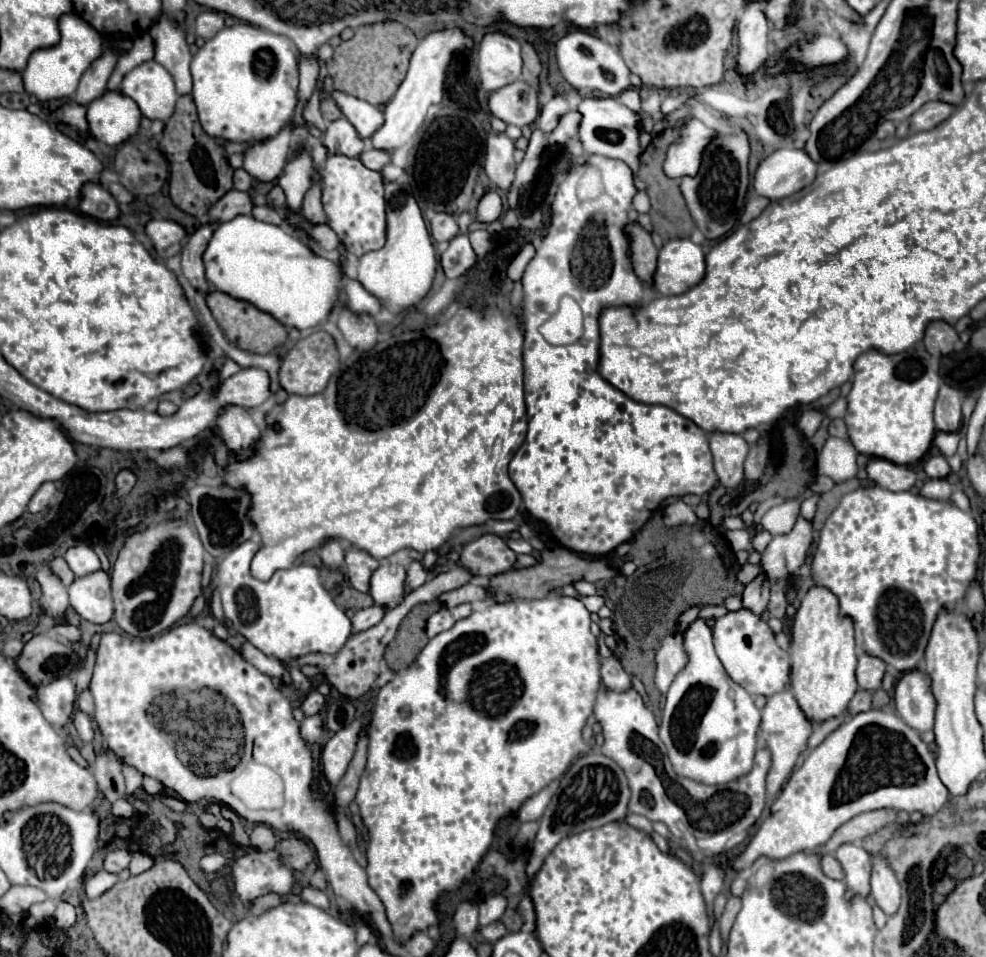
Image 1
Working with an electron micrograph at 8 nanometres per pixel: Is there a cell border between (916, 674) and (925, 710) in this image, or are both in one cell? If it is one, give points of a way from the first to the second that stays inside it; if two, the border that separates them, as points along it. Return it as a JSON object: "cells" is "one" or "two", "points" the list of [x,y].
{"cells":"one","points":[[922,699]]}

